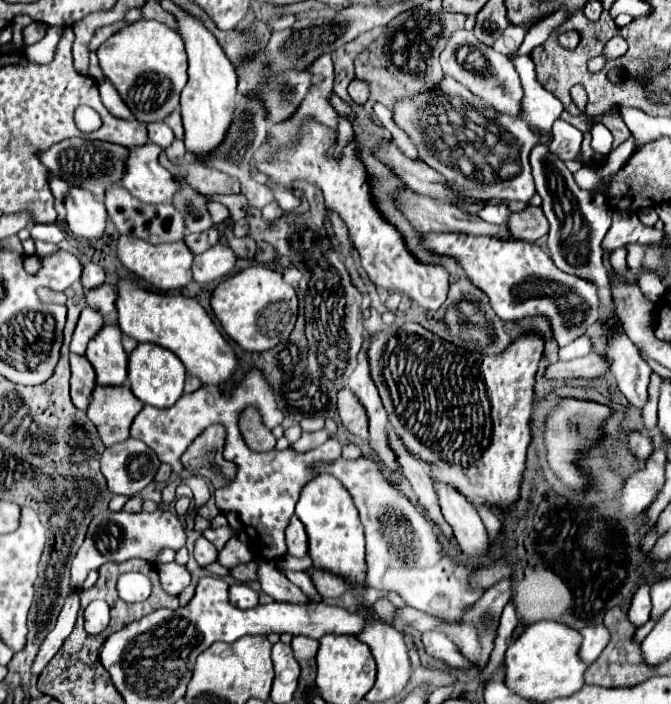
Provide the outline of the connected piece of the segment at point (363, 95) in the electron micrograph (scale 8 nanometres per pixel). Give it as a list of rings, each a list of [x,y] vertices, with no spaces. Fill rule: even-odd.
[[[353,79],[351,85],[349,85],[349,95],[351,95],[353,103],[363,105],[369,99],[369,87],[367,87],[367,83],[359,81],[359,79]]]

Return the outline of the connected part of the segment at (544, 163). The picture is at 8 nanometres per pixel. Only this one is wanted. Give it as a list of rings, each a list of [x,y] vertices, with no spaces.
[[[537,145],[531,151],[531,167],[533,167],[533,177],[535,177],[535,187],[537,193],[543,199],[543,213],[551,225],[549,229],[549,239],[547,247],[551,251],[553,263],[571,275],[583,277],[593,281],[599,287],[599,317],[609,319],[609,323],[617,323],[613,317],[613,307],[611,307],[611,289],[609,289],[609,279],[607,279],[607,269],[603,265],[603,251],[601,251],[601,239],[605,237],[609,225],[611,225],[611,209],[607,201],[601,195],[593,195],[581,187],[577,187],[573,175],[567,171],[563,161],[553,155],[547,145]]]

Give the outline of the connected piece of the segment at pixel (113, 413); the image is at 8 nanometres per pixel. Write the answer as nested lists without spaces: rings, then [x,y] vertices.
[[[127,385],[95,387],[87,407],[87,417],[97,427],[103,445],[111,447],[129,437],[129,427],[141,409],[143,403]]]

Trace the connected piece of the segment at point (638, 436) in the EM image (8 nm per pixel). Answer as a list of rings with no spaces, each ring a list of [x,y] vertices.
[[[631,431],[631,433],[627,435],[627,439],[629,439],[629,445],[631,445],[631,447],[637,451],[639,461],[643,461],[643,457],[651,455],[651,441],[649,441],[649,437],[647,437],[647,435]]]

